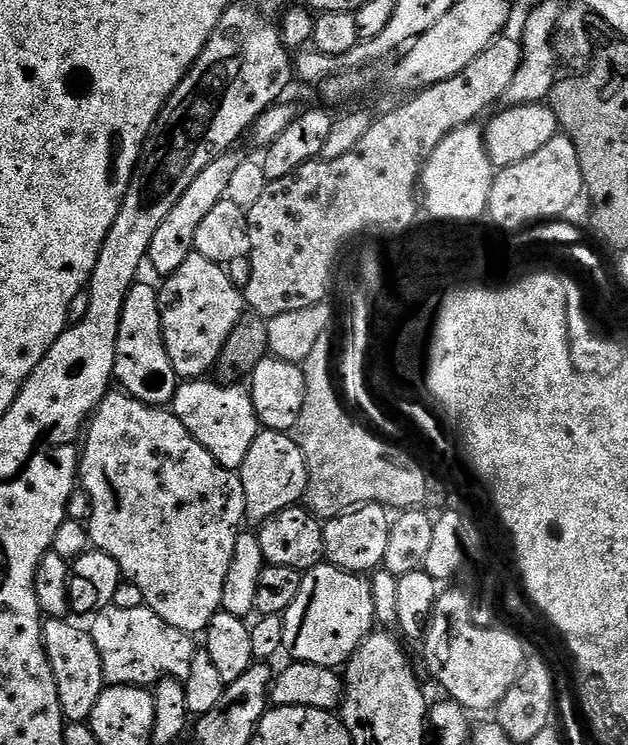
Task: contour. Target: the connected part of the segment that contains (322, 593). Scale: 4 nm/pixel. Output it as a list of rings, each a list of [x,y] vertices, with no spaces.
[[[327,562],[307,569],[303,577],[302,590],[298,590],[298,598],[294,598],[288,611],[283,613],[286,641],[290,642],[290,652],[292,648],[291,659],[302,664],[343,669],[362,641],[372,635],[374,625],[377,623],[370,583],[363,575],[347,572]]]

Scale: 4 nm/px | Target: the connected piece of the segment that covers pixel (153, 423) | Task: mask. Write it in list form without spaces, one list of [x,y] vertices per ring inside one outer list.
[[[112,390],[104,397],[103,404],[92,413],[86,425],[86,439],[83,441],[80,453],[78,476],[82,481],[83,491],[87,492],[92,502],[92,514],[86,521],[91,543],[99,551],[110,554],[116,559],[121,573],[142,590],[145,605],[152,608],[166,623],[189,634],[203,633],[217,612],[221,611],[224,603],[226,576],[230,574],[230,562],[234,558],[236,539],[246,524],[244,514],[246,494],[242,488],[239,471],[223,468],[214,454],[192,436],[190,430],[176,417],[175,412],[164,406],[145,404],[143,400],[138,399],[127,390]]]

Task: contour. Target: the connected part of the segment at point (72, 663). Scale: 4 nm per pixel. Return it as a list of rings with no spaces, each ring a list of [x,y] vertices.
[[[68,618],[45,619],[43,621],[44,646],[48,649],[48,659],[56,671],[56,681],[65,717],[72,722],[84,722],[95,710],[98,698],[104,693],[106,681],[102,654],[99,653],[91,631],[87,627],[79,628],[70,621],[71,619]]]

